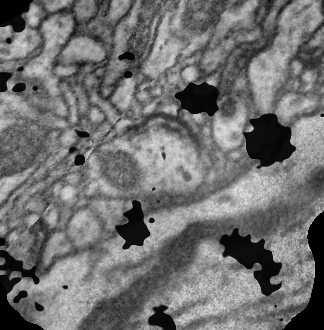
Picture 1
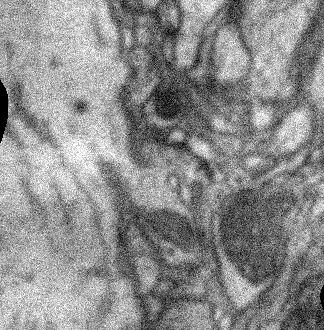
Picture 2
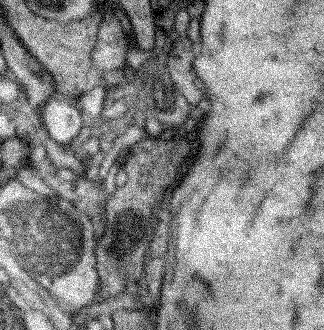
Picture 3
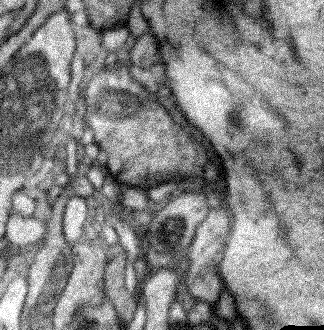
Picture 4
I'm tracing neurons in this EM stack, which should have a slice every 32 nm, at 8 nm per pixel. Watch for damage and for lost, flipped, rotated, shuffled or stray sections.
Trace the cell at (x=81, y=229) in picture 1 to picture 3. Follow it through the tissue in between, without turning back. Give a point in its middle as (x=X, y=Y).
(x=156, y=274)

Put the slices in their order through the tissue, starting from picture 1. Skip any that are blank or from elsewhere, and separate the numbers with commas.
1, 4, 2, 3

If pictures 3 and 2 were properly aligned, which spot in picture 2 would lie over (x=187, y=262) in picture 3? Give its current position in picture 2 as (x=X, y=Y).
(x=104, y=256)

